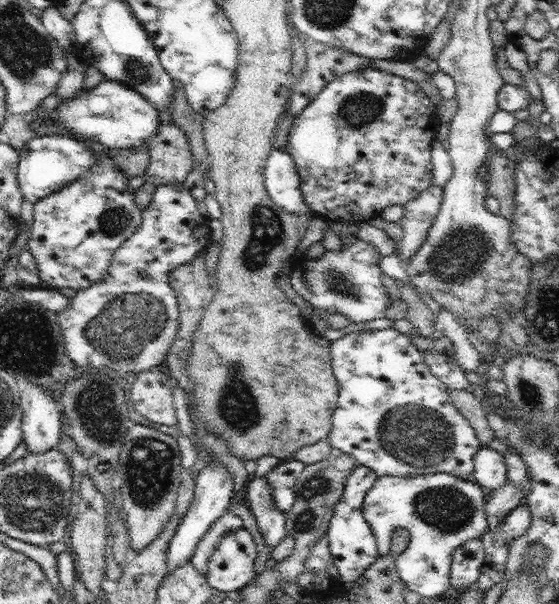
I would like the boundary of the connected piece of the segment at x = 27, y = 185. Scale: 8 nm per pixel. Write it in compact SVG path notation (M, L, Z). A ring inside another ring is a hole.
M35 135L23 149L21 149L16 179L25 200L35 205L37 201L49 194L59 191L65 185L84 177L97 157L93 149L77 139L67 136L37 136Z

